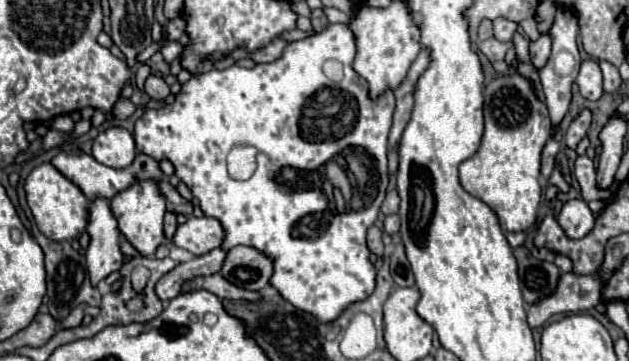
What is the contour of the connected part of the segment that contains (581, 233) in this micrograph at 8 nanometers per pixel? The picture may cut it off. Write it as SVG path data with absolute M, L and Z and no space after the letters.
M576 198L576 200L568 200L562 206L562 210L558 214L558 222L570 238L584 238L594 226L594 216L592 216L588 204L584 200Z

